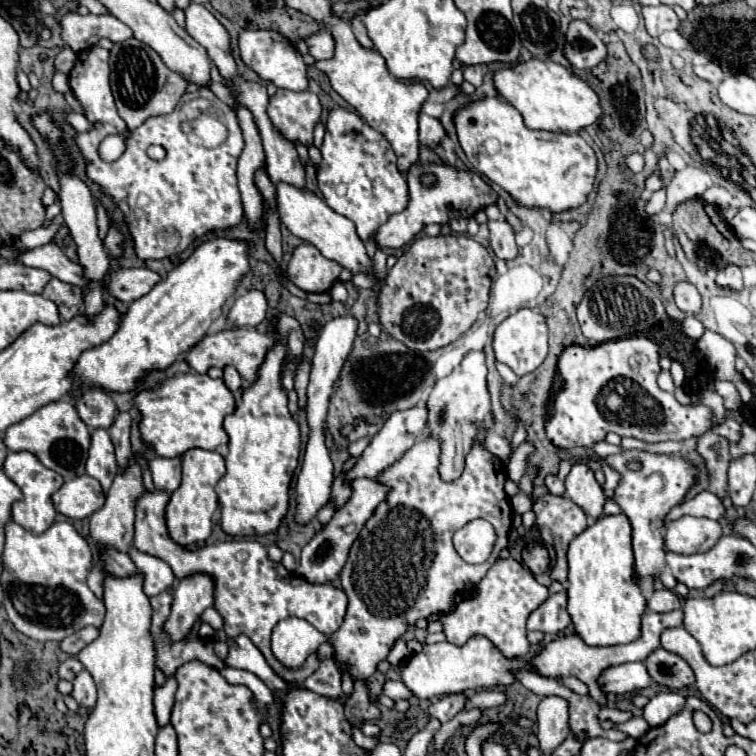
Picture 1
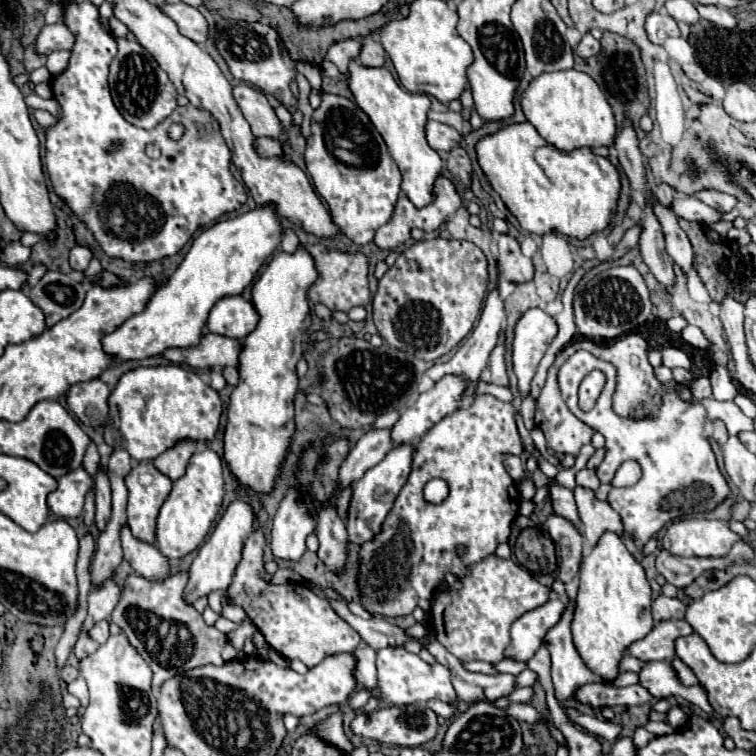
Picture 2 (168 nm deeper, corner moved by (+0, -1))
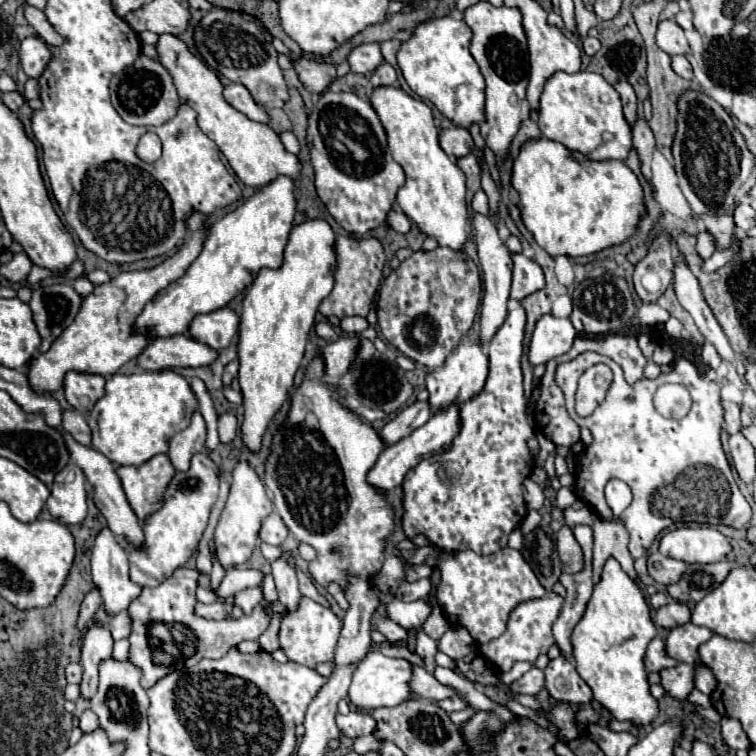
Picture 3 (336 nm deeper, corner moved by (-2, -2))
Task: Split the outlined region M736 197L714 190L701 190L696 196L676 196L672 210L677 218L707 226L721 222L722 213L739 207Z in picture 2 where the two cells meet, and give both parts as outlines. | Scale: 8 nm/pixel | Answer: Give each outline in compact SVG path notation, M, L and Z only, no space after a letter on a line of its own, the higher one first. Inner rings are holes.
M701 190L696 196L697 199L703 201L705 205L721 213L732 211L732 209L740 205L736 197L728 196L728 194L720 193L719 191Z
M676 196L672 203L672 210L677 218L700 223L703 226L721 222L722 218L721 212L705 205L703 201L697 199L697 196Z

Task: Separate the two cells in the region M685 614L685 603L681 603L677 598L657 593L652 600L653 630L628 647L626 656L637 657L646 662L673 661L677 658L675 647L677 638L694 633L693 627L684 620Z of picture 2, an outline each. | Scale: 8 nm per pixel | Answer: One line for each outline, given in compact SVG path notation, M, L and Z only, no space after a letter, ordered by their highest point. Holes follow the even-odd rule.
M657 593L652 600L652 619L654 622L684 620L686 605L677 598L665 597Z
M686 620L654 622L653 630L648 635L626 649L626 656L637 657L646 662L671 662L677 658L675 647L677 638L687 637L693 633L693 627Z

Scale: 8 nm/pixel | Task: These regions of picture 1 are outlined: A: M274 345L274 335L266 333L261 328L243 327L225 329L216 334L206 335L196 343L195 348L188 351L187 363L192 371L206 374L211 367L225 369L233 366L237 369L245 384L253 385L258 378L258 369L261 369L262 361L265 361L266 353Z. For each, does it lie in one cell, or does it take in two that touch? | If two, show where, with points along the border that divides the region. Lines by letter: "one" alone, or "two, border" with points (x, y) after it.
A: one

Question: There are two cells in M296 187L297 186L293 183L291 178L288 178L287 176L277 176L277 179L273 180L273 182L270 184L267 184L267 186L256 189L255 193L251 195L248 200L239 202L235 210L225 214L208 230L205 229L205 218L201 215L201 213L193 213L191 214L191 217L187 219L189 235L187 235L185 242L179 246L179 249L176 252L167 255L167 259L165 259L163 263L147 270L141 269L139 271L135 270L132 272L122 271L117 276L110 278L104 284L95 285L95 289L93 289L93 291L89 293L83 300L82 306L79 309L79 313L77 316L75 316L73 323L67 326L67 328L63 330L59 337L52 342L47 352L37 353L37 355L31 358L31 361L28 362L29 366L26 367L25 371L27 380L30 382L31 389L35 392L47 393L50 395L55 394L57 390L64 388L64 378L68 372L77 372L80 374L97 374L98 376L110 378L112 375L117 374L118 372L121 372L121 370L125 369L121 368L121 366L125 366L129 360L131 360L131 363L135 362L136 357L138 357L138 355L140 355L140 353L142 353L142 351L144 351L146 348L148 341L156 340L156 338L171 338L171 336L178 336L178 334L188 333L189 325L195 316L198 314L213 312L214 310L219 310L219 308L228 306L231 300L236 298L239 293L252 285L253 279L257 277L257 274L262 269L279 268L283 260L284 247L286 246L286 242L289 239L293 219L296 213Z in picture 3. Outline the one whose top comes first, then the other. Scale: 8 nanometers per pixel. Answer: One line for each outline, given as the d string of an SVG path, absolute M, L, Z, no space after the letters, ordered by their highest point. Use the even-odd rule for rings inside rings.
M277 176L276 180L256 189L248 200L239 202L235 210L217 220L206 231L200 254L185 274L146 304L135 319L134 333L146 336L148 341L188 333L195 316L228 306L252 285L262 269L279 268L296 213L296 187L291 178Z
M201 213L191 214L187 219L189 235L176 252L167 255L163 263L147 270L122 271L104 284L95 285L95 289L83 300L73 323L52 342L47 352L37 353L28 362L25 371L31 389L52 395L64 388L64 378L68 372L110 378L125 369L121 366L125 366L129 360L135 362L148 344L146 336L134 333L132 328L135 319L159 291L181 278L199 256L207 231L204 219Z

